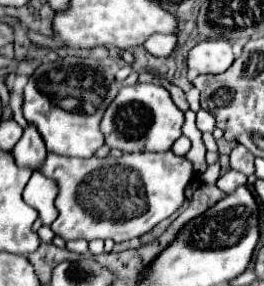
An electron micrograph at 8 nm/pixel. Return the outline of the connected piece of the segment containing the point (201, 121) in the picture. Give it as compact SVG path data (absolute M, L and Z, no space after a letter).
M200 109L196 113L196 125L202 133L213 132L216 127L216 120L214 116L204 109Z

